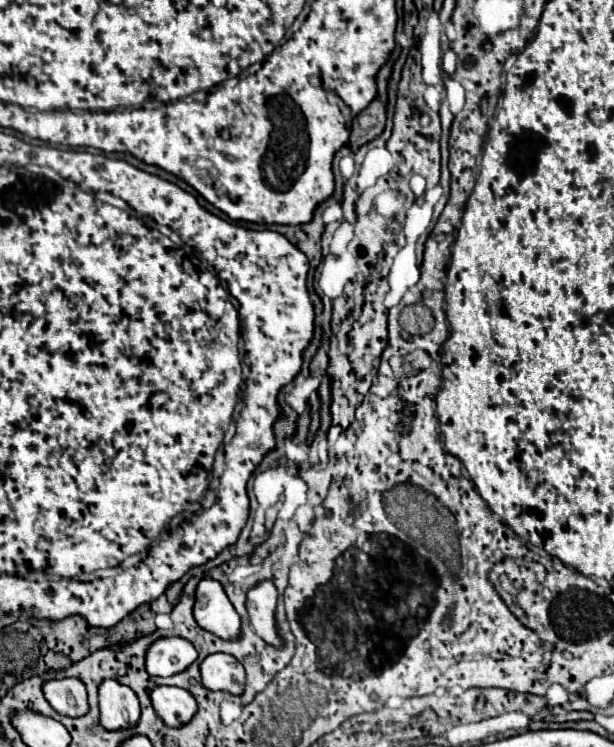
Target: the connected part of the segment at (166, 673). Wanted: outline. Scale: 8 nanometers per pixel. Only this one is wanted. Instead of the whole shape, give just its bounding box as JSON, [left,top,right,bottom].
[147,637,197,677]

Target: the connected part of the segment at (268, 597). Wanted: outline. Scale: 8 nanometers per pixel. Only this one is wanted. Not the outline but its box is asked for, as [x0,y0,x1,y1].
[247,581,283,647]

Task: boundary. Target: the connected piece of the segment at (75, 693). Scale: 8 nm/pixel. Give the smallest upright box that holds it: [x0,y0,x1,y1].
[43,679,89,717]

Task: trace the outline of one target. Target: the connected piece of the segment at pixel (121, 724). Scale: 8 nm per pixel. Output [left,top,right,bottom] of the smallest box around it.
[99,681,141,731]

